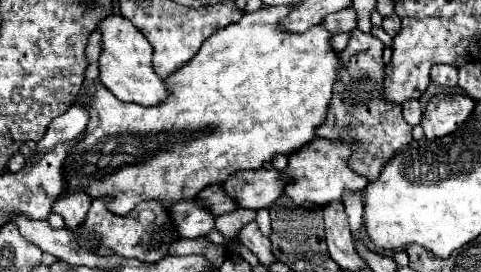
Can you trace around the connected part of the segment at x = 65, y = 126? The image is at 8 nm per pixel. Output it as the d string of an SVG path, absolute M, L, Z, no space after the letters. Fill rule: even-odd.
M74 103L64 115L56 117L44 139L38 143L38 151L50 151L56 143L64 143L64 141L70 141L70 139L76 139L80 133L86 131L86 125L88 125L88 109L84 109L84 105L78 105Z

